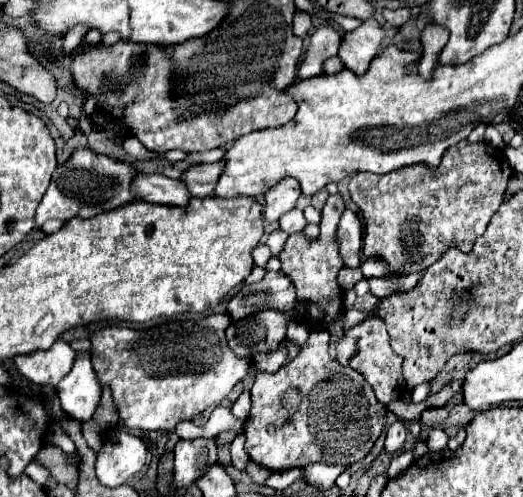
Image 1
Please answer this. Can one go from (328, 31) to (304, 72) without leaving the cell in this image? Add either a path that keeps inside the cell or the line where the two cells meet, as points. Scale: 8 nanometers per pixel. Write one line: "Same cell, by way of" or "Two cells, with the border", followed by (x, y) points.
Same cell, by way of (317, 53)

